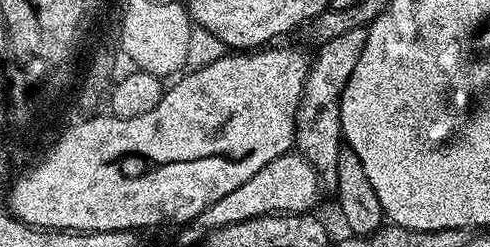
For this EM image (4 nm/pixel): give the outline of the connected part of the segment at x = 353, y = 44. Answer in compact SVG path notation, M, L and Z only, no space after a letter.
M367 28L351 29L340 37L332 37L332 41L321 44L310 61L310 72L304 85L302 100L298 106L296 117L296 133L294 147L297 154L303 155L314 166L318 174L319 184L330 193L337 192L336 157L344 145L342 138L342 122L340 121L340 105L342 91L348 85L348 77L352 77L352 69L356 69L356 61L360 61L360 53L364 53L364 41Z

